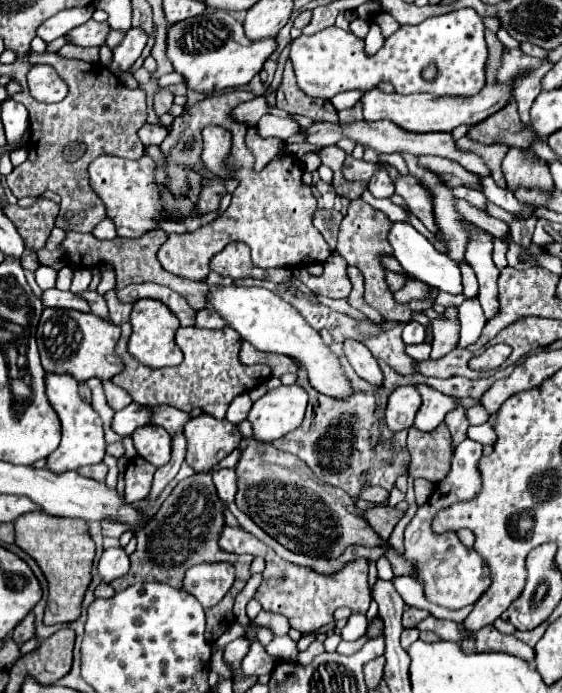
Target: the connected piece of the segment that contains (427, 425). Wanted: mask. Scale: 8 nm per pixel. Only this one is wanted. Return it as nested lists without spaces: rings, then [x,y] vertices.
[[[417,384],[415,386],[423,398],[417,414],[415,414],[415,428],[423,430],[423,432],[431,432],[433,428],[437,428],[445,414],[451,412],[453,408],[471,408],[471,406],[479,406],[481,402],[475,398],[455,398],[455,396],[447,396],[427,384]]]

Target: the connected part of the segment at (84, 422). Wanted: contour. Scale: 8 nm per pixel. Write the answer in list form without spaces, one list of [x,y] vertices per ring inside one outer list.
[[[47,372],[45,374],[45,386],[47,386],[47,398],[57,412],[61,426],[63,426],[63,436],[59,448],[47,458],[47,468],[53,472],[67,472],[67,470],[77,470],[87,464],[99,464],[105,456],[105,438],[103,438],[103,424],[99,414],[91,408],[91,404],[83,402],[79,396],[79,382],[69,374],[69,372]]]

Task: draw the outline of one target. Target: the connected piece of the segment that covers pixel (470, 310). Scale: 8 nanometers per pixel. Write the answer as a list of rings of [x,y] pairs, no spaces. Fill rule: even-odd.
[[[465,298],[459,306],[459,320],[461,320],[461,348],[475,344],[481,336],[481,330],[487,322],[481,304],[477,298]]]

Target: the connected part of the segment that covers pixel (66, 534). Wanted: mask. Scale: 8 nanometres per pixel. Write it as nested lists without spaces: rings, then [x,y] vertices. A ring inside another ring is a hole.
[[[27,512],[15,520],[15,544],[37,560],[49,582],[45,624],[73,622],[81,614],[81,600],[91,582],[95,542],[85,520],[63,520],[45,512]]]

